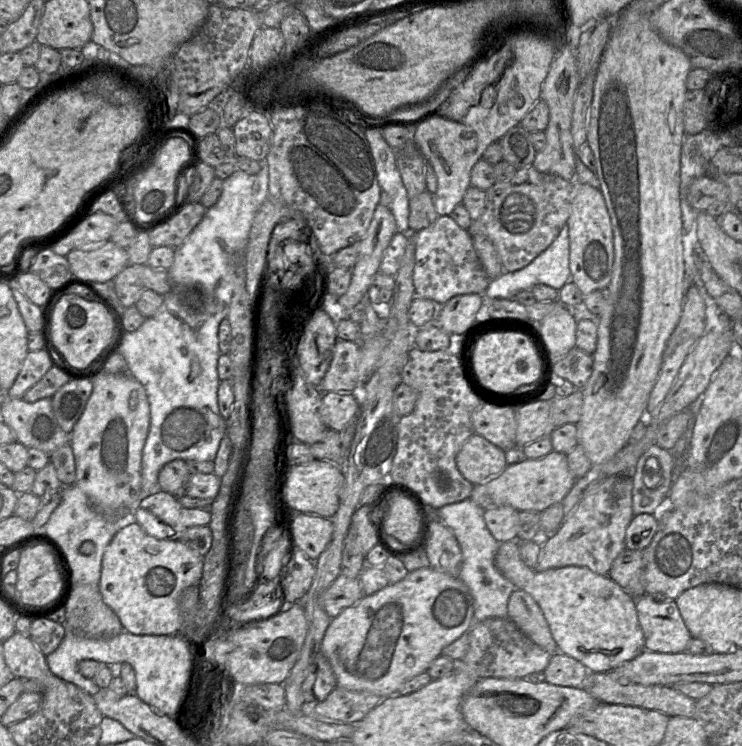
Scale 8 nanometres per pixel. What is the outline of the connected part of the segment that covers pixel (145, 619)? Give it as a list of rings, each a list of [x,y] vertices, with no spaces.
[[[131,522],[129,525],[123,527],[115,534],[104,552],[102,558],[99,591],[104,603],[117,615],[125,631],[134,635],[174,635],[177,634],[182,627],[182,616],[179,612],[178,597],[185,588],[192,585],[199,586],[200,580],[202,578],[203,561],[203,556],[178,539],[157,539],[147,534],[138,523]]]

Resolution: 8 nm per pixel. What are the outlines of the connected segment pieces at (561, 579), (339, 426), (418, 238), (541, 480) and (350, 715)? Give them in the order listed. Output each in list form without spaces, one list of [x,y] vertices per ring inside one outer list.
[[[519,542],[500,543],[495,566],[516,589],[527,592],[539,605],[558,652],[576,659],[589,672],[600,673],[613,670],[645,650],[635,599],[615,581],[586,567],[567,566],[546,571],[530,569],[521,558]]]
[[[351,392],[322,394],[319,414],[328,429],[341,432],[352,425],[360,412],[358,396]]]
[[[439,216],[428,228],[409,234],[415,245],[413,283],[416,297],[442,306],[451,298],[464,294],[484,294],[491,279],[474,248],[470,232],[461,228],[451,216]]]
[[[552,450],[543,458],[525,459],[508,465],[496,478],[474,485],[469,499],[484,510],[510,506],[519,512],[543,512],[553,504],[562,503],[575,482],[568,467],[567,455]]]
[[[336,687],[313,709],[313,716],[324,716],[343,723],[362,721],[382,700],[376,694]]]

